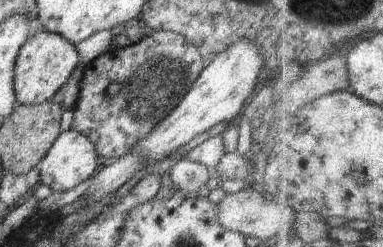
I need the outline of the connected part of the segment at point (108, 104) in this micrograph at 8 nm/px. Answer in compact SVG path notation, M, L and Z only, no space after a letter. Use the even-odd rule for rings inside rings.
M167 30L154 31L151 36L146 36L143 40L140 40L138 44L132 44L127 48L110 49L109 52L106 52L104 55L101 55L99 58L96 58L86 65L78 101L73 109L74 121L72 122L71 129L86 136L94 144L98 156L103 156L104 158L116 157L117 159L120 159L121 157L128 155L138 145L138 142L141 142L157 125L160 125L160 122L163 122L173 111L175 111L178 104L184 99L184 96L192 89L194 82L199 78L205 66L206 61L199 53L197 53L196 46L188 43L180 34ZM110 84L120 84L120 92L118 92L116 96L108 94L107 89Z

